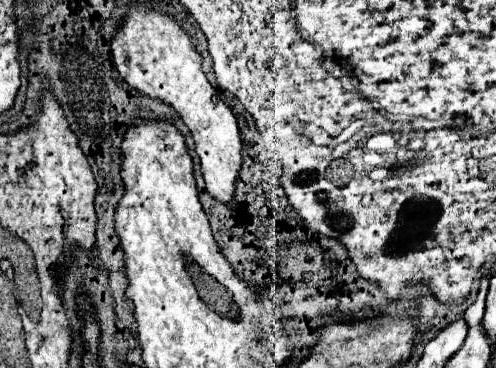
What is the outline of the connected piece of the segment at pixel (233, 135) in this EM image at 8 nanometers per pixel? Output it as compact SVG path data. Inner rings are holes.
M132 4L128 18L122 20L122 28L112 40L112 54L120 76L130 88L172 106L180 114L194 138L208 194L214 200L232 206L236 178L242 168L238 124L232 110L218 98L218 90L206 80L202 58L182 26L162 12L148 10L142 4Z

